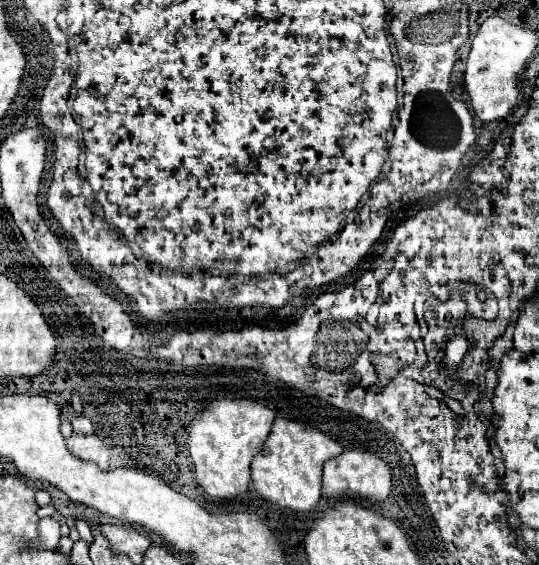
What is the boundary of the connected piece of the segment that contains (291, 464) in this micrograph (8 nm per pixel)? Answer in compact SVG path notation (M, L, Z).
M275 418L275 426L271 428L263 452L251 464L251 480L255 490L261 492L267 502L293 512L311 512L321 498L323 464L339 454L341 444L331 440L325 432L287 418Z

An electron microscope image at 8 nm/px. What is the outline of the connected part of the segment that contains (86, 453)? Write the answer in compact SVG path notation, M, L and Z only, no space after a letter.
M69 436L67 448L79 460L95 462L99 468L109 468L109 452L97 436Z

